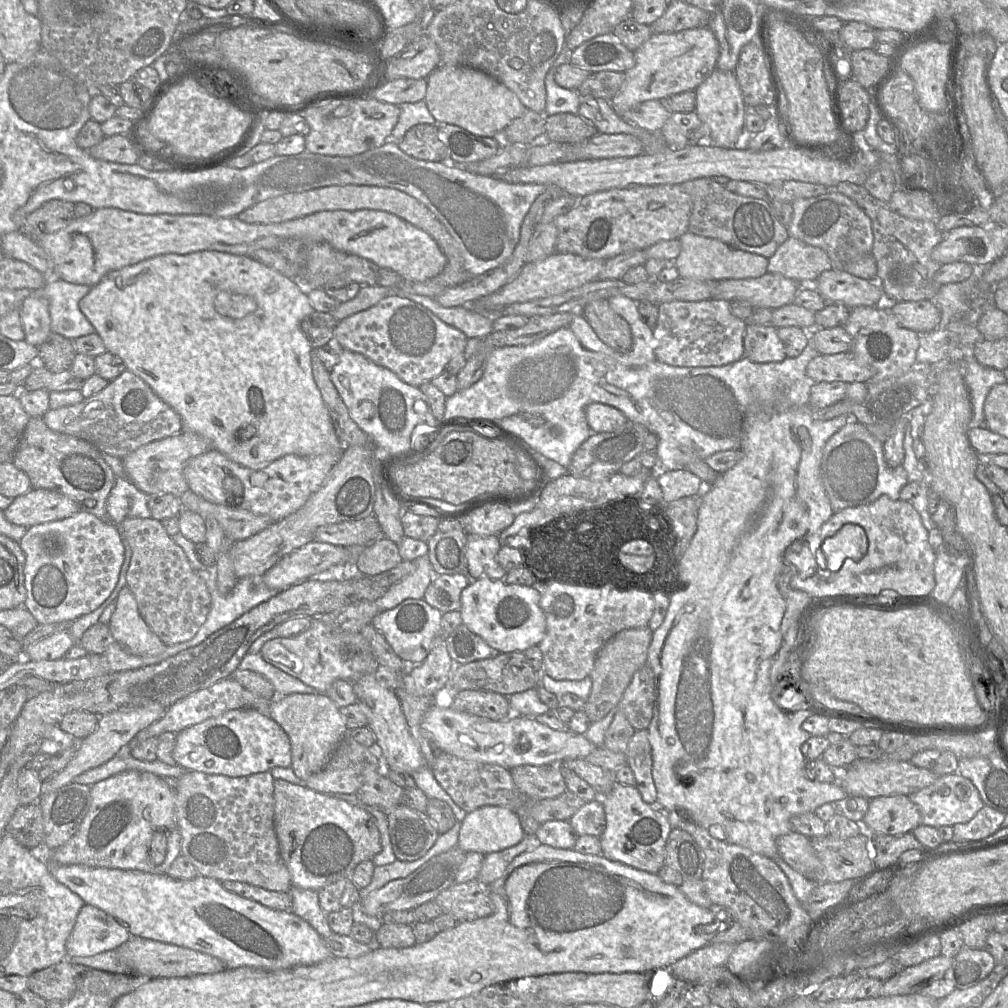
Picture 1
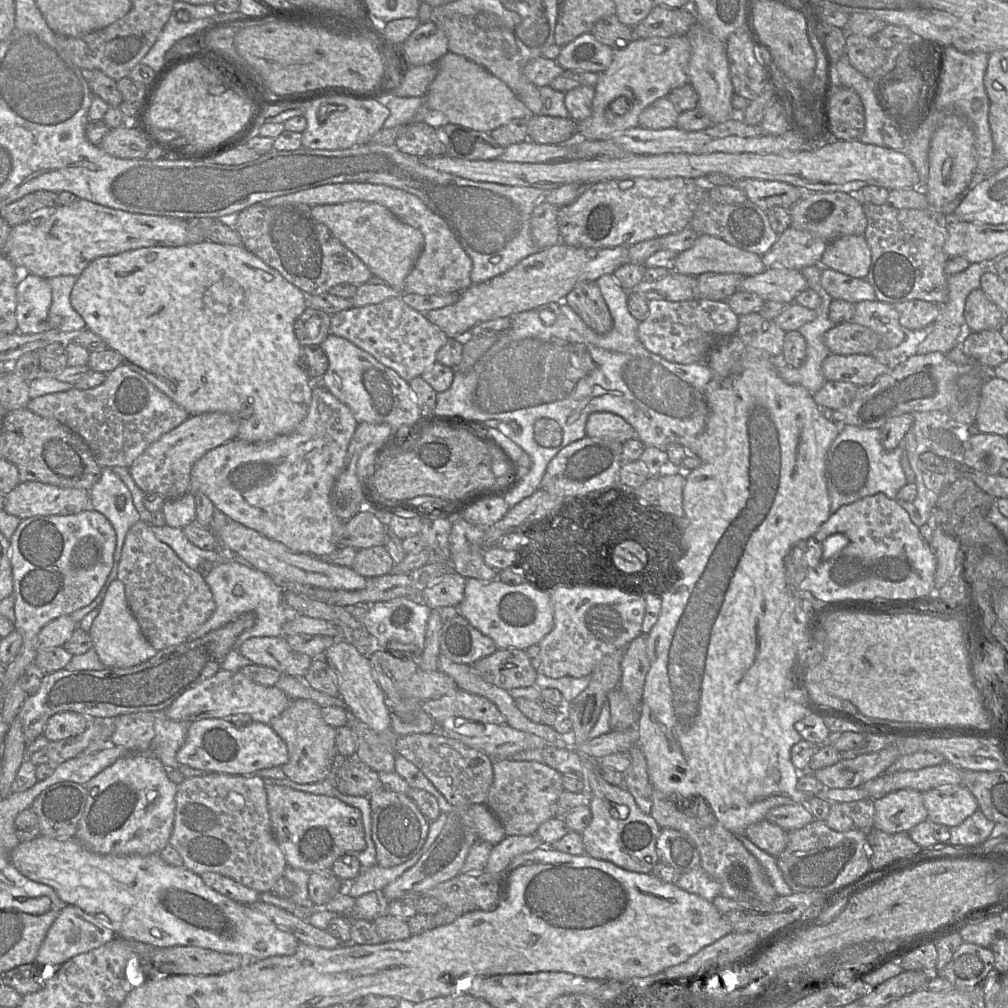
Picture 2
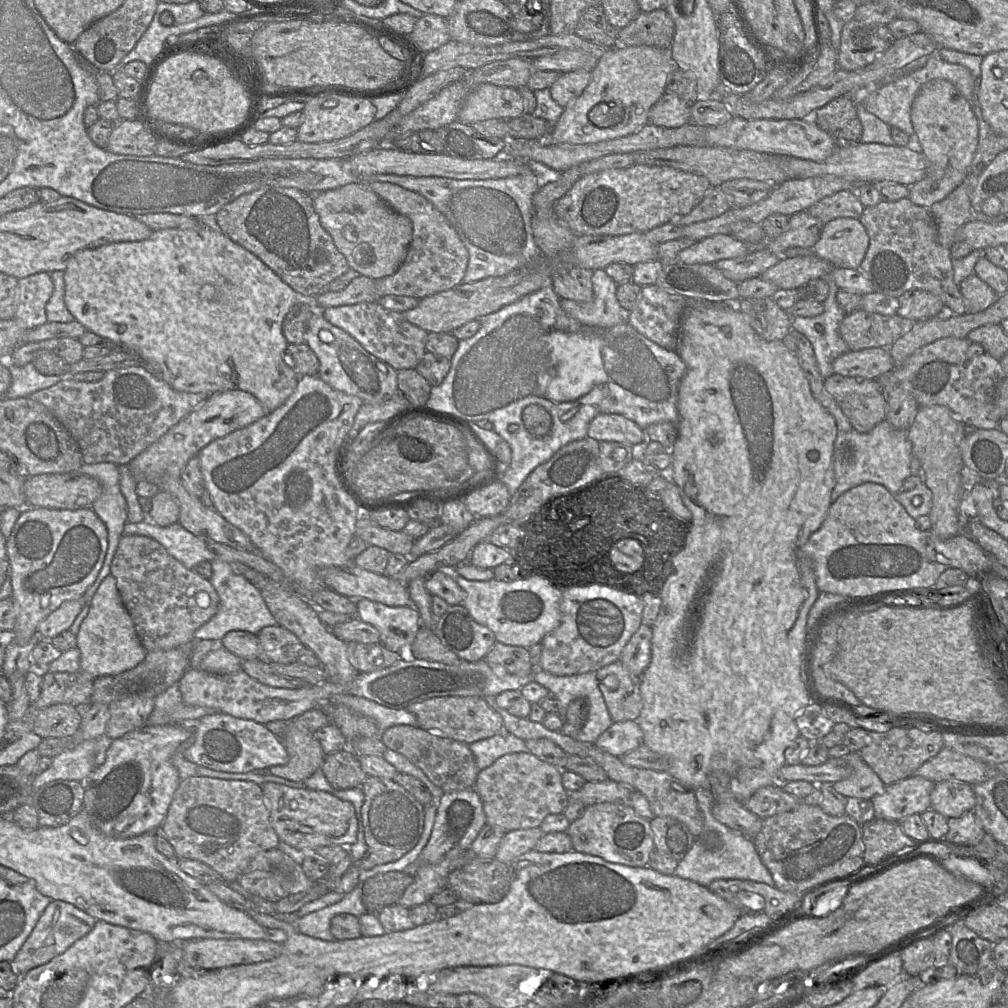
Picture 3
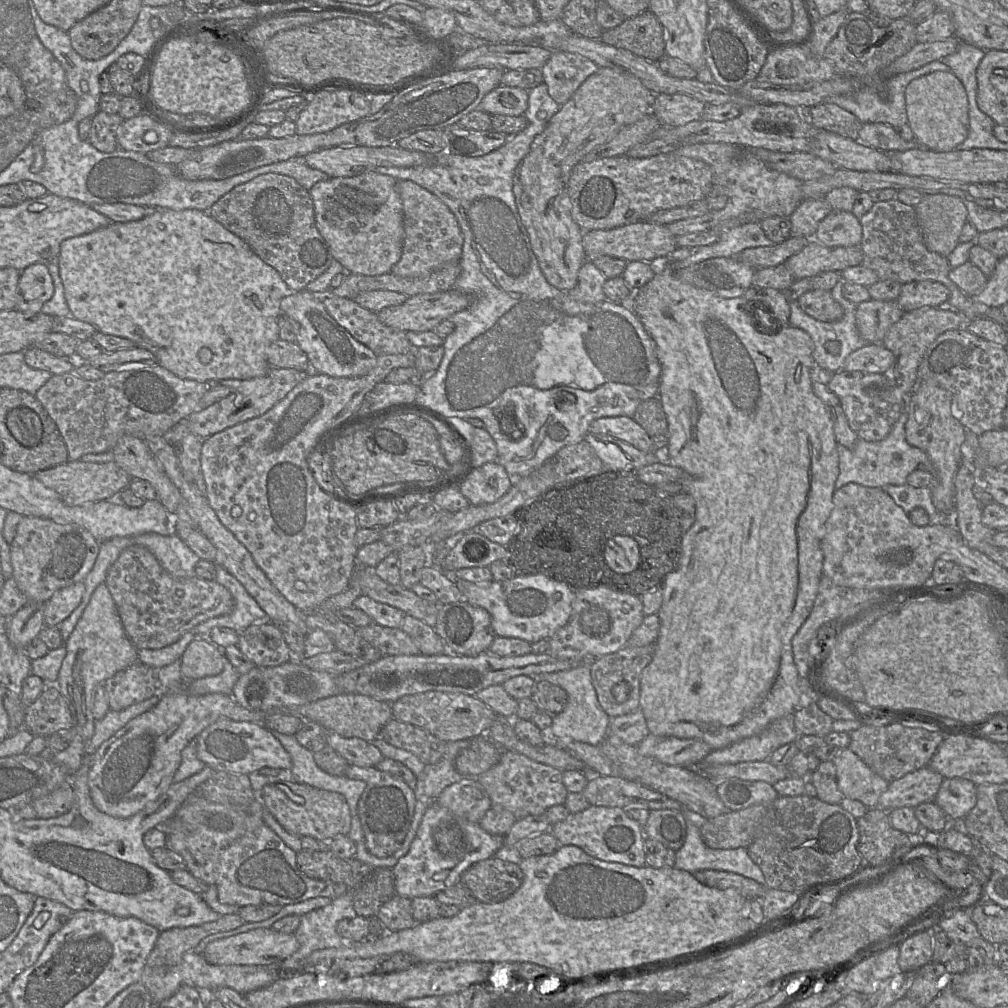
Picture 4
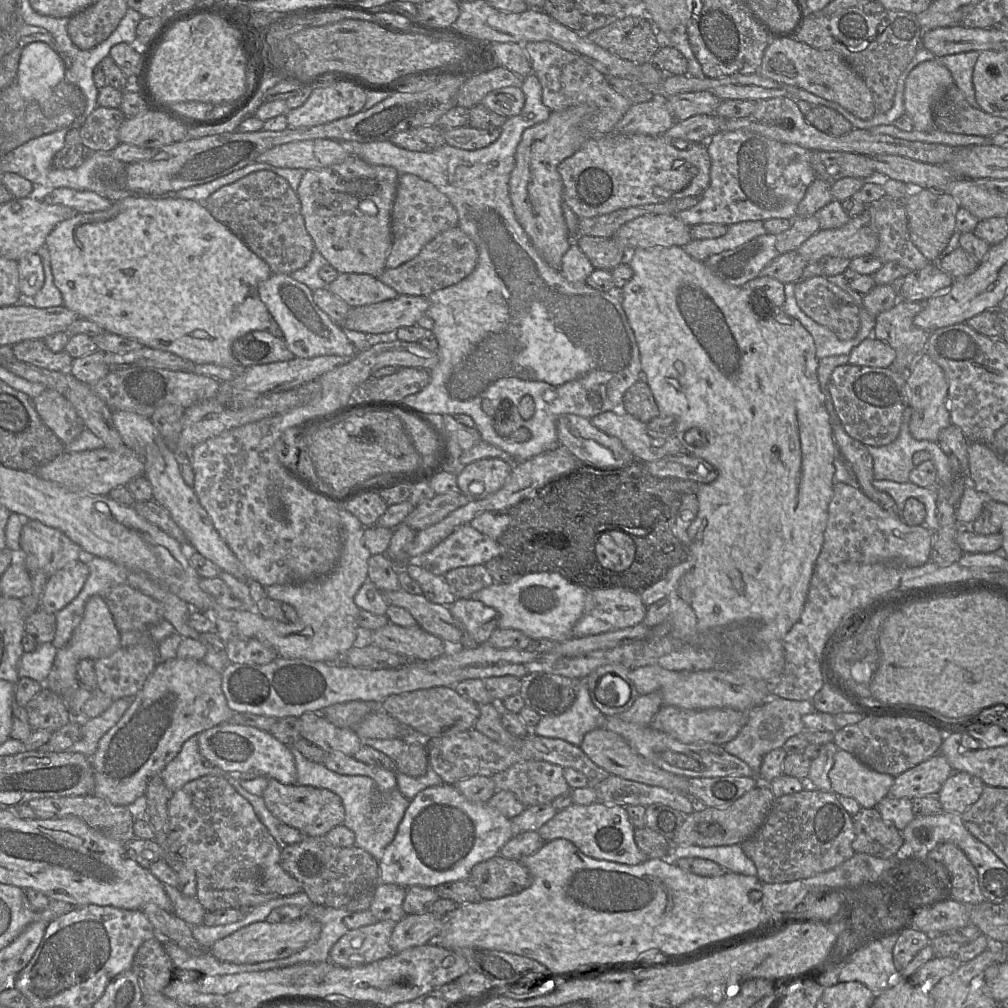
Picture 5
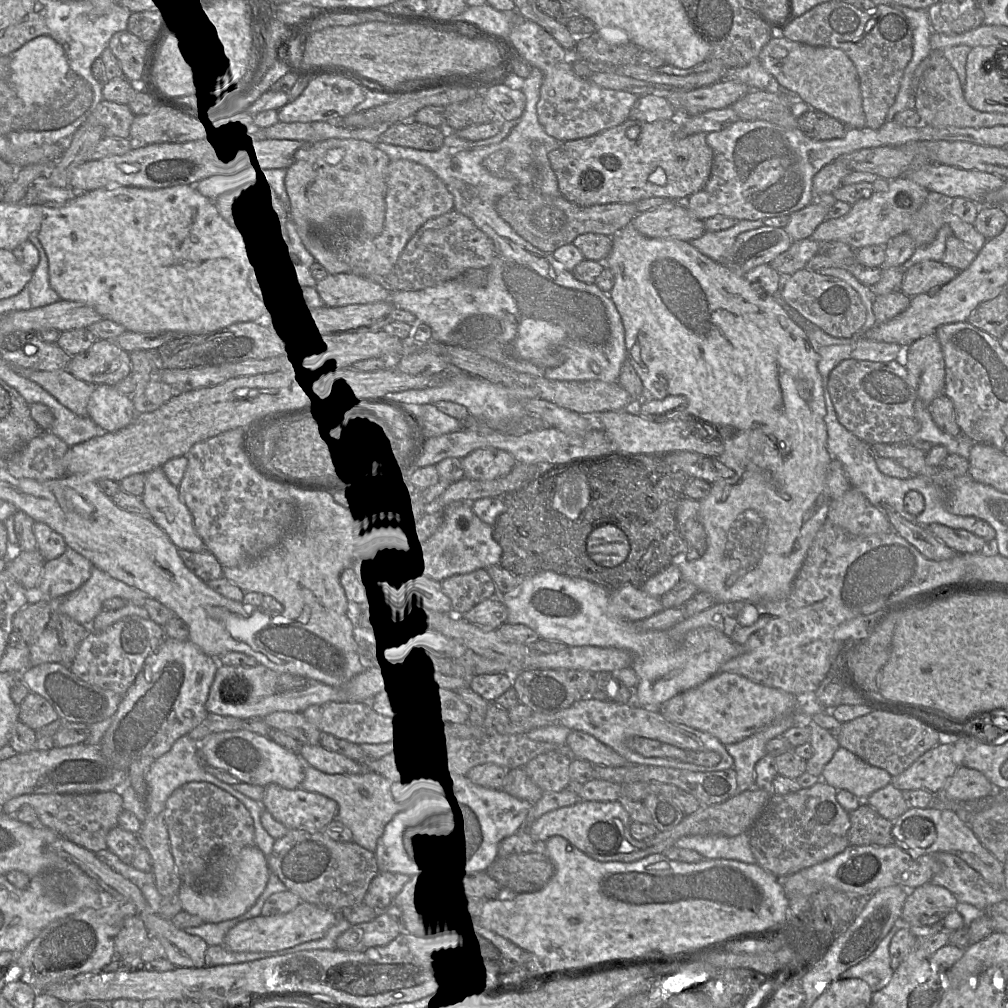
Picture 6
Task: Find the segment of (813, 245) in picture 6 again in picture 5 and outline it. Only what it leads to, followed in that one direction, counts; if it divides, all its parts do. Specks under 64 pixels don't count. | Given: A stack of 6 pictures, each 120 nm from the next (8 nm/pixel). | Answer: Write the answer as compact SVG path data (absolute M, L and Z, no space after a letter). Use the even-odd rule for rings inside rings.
M797 250L778 255L760 273L783 284L796 283L801 279L802 273L808 262Z

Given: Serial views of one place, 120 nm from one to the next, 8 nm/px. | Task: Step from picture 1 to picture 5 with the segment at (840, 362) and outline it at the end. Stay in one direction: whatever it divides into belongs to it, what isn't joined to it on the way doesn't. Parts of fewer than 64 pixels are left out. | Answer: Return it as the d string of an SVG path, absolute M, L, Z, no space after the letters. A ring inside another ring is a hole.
M871 336L852 349L848 364L887 368L892 365L895 358L896 352L889 344Z

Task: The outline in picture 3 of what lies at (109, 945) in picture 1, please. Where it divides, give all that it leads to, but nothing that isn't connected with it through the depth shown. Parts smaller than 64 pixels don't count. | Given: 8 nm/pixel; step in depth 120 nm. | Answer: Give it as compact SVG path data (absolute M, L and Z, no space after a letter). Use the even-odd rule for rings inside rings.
M59 900L51 901L41 914L34 930L18 951L10 967L18 978L31 969L44 965L65 952L77 940L87 935L97 920L70 903Z

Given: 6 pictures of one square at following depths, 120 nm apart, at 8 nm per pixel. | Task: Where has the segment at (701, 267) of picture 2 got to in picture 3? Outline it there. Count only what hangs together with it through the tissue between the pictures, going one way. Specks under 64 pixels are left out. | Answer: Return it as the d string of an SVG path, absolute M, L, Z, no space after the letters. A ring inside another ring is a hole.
M716 234L680 251L676 260L685 264L714 264L722 259L733 259L749 253L748 245L732 235Z

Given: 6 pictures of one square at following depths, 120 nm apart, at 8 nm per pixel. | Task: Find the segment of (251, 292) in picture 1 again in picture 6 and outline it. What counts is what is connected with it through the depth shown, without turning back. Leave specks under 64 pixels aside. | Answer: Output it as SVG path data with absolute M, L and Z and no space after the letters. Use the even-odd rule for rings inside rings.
M194 185L158 189L113 186L81 192L64 206L47 209L37 236L47 254L49 284L60 299L83 302L94 308L103 319L112 320L124 326L129 332L176 331L187 335L203 335L220 331L235 323L256 322L261 316L258 305L247 294L247 287L243 281L243 272L258 258L256 253L248 242L222 219L211 200L202 196Z

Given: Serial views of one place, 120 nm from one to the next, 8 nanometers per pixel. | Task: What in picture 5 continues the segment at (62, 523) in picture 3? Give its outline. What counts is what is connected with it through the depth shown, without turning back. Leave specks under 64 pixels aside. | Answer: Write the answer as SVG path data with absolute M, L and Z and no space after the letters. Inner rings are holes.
M24 520L20 536L21 553L35 556L47 577L67 564L83 560L82 549L58 529L37 520Z

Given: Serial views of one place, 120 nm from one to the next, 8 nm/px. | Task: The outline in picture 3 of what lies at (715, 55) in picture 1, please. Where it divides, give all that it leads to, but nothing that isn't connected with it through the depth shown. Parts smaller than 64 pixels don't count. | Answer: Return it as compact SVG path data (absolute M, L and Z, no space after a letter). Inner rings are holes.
M617 45L599 59L592 71L589 85L583 93L571 101L565 108L546 138L545 143L560 144L595 144L602 141L614 140L634 134L649 123L648 113L652 106L666 91L669 75L675 68L669 49L652 46L620 46Z

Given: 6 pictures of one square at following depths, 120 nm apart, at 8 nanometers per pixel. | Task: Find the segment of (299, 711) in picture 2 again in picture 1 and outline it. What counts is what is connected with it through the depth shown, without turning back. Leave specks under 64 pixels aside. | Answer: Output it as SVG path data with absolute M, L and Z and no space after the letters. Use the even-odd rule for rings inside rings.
M293 693L277 697L272 703L269 716L289 736L292 753L291 768L303 781L325 767L348 731L340 708L326 694Z

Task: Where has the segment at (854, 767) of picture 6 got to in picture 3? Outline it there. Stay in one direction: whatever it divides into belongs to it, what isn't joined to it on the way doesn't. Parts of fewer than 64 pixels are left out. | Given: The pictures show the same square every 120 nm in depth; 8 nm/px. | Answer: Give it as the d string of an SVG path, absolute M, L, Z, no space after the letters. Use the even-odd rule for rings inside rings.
M860 761L848 778L835 782L833 787L846 797L871 800L882 794L886 785L868 764Z

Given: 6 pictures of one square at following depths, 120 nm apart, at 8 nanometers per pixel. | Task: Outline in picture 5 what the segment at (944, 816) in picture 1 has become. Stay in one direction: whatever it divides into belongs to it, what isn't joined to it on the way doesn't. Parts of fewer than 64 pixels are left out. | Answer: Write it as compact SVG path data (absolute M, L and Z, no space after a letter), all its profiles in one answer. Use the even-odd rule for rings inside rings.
M953 772L942 785L938 800L943 811L962 814L981 796L984 782L967 772Z

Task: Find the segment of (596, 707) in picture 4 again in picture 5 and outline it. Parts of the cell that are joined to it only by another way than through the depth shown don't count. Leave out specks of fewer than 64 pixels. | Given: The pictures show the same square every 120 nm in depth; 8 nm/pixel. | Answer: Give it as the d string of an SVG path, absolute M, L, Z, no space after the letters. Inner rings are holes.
M579 679L573 704L559 715L542 717L531 733L580 746L588 732L603 727L605 717L592 703L586 680Z

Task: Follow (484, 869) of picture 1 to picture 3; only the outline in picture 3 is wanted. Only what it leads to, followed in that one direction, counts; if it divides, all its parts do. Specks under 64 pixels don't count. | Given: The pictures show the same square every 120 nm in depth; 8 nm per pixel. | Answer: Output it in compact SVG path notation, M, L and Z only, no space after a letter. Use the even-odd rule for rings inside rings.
M540 827L509 831L501 839L495 859L513 863L520 855L533 850L543 835Z

